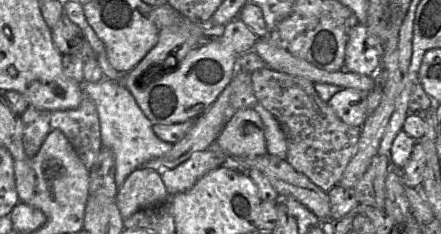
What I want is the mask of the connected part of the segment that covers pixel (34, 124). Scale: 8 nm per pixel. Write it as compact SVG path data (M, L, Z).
M84 94L81 103L75 109L42 111L29 106L25 113L22 114L21 118L23 122L24 150L29 157L34 157L39 152L47 135L54 130L59 130L65 135L88 170L94 165L100 150L103 147L96 106L94 102Z

